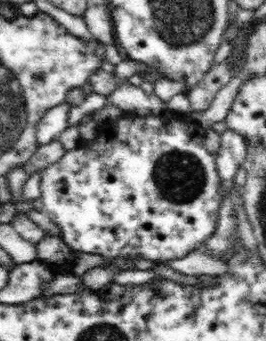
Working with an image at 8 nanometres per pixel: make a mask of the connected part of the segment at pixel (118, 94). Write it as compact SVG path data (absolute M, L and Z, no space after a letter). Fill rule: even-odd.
M129 82L118 84L106 98L108 103L114 104L124 113L157 114L168 112L168 103L161 101L154 93L149 95L140 86L134 86Z

